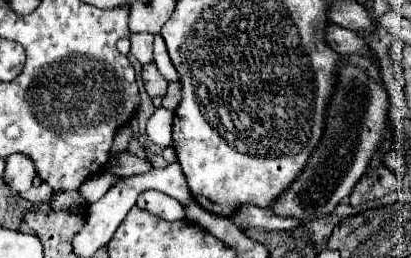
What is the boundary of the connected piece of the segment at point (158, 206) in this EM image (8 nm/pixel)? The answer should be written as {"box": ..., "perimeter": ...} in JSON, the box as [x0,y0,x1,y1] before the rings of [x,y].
{"box":[137,191,187,221],"perimeter":[[[143,191],[137,199],[137,205],[147,209],[149,213],[155,213],[157,217],[165,221],[177,221],[177,219],[187,219],[185,209],[181,207],[179,201],[171,199],[169,195],[163,195],[159,191]]]}

